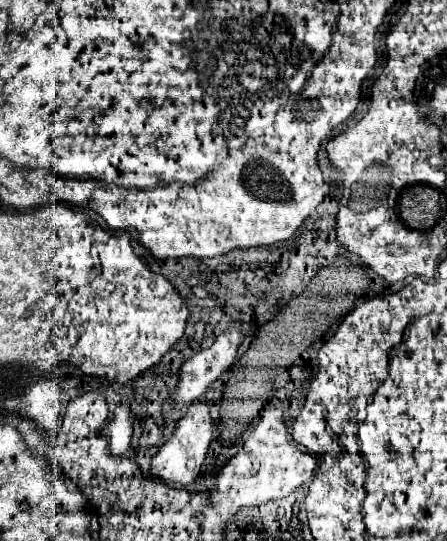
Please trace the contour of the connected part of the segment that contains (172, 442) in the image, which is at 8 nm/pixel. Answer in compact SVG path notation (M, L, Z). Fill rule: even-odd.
M194 401L188 407L188 413L178 421L176 431L172 435L172 439L168 439L162 449L152 457L152 465L150 465L150 473L166 483L174 483L174 485L190 485L198 473L200 467L206 459L206 453L210 449L210 443L214 441L214 419L210 415L210 403L208 401Z

